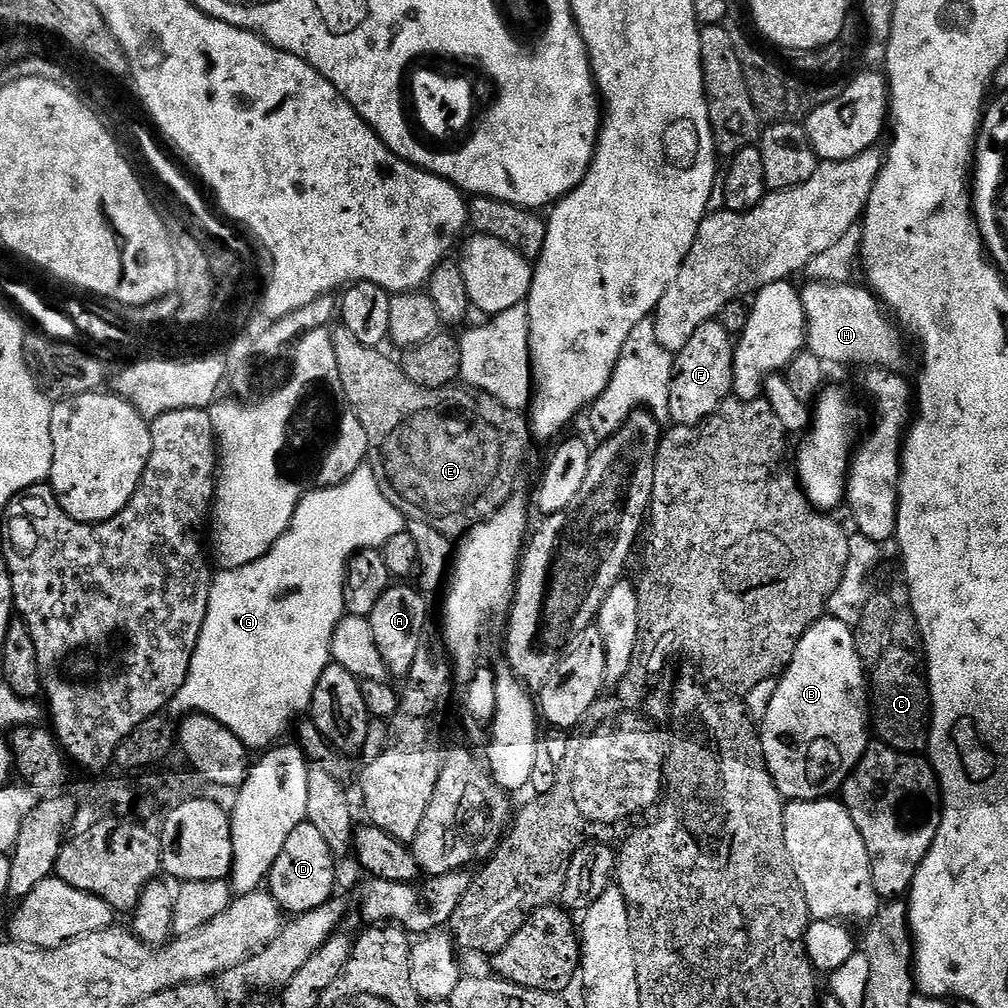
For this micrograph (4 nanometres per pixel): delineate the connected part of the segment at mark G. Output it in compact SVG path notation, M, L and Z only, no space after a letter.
M368 466L360 468L346 482L342 482L333 488L317 487L315 489L316 492L310 493L309 496L307 493L300 501L298 510L292 519L291 528L282 534L282 538L278 538L278 542L274 547L260 558L258 562L252 562L250 566L242 566L241 568L220 570L212 577L212 589L210 590L210 602L208 603L208 613L206 614L204 629L192 659L190 674L186 678L182 690L176 696L175 703L188 708L184 710L187 710L189 713L213 716L215 720L226 725L243 742L245 748L249 750L255 750L255 748L260 748L259 750L271 749L279 741L276 739L287 730L288 723L299 712L307 713L311 709L314 690L332 660L334 632L346 615L344 606L344 577L348 575L349 560L362 548L383 549L390 538L399 532L405 531L406 519L404 520L403 514L388 501L389 493L382 487L381 477L377 473L376 477L370 468Z

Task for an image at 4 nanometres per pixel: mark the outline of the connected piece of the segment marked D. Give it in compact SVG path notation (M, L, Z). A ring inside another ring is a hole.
M302 823L294 834L282 846L282 854L278 854L278 862L274 862L272 874L266 884L271 894L288 914L309 912L333 899L336 888L337 857L330 850L326 838L322 836L318 826Z

